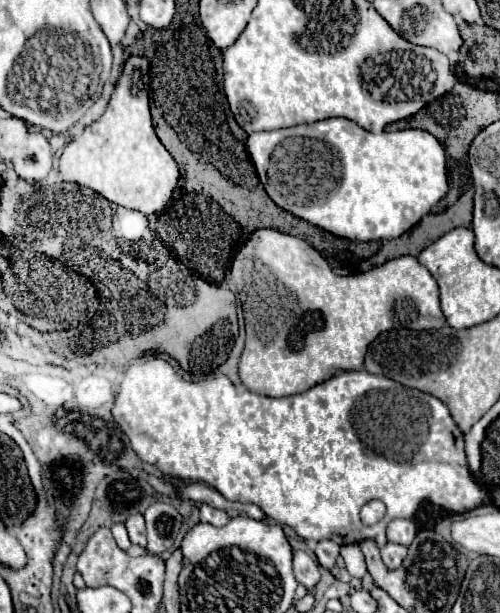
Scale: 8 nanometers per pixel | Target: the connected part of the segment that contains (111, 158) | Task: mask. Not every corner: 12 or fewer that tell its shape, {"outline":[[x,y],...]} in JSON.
{"outline":[[124,62],[60,174],[156,214],[180,172],[152,128],[148,70]]}

